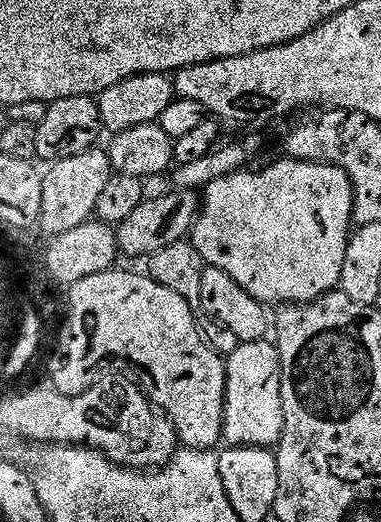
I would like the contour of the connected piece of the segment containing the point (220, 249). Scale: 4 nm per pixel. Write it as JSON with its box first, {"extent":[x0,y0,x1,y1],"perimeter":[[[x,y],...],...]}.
{"extent":[192,156,354,307],"perimeter":[[[283,156],[281,160],[274,161],[271,165],[256,170],[255,173],[239,171],[216,179],[212,184],[205,186],[204,200],[201,202],[200,212],[192,230],[192,243],[200,251],[203,262],[207,266],[232,275],[232,279],[236,279],[236,283],[240,283],[240,287],[244,287],[244,291],[248,291],[248,295],[252,295],[252,299],[261,301],[266,307],[271,307],[270,305],[285,307],[295,303],[315,301],[316,298],[323,297],[326,293],[335,292],[342,283],[344,255],[348,251],[354,219],[354,188],[350,177],[340,167],[324,165],[320,161],[298,161],[297,158],[288,156]]]}

